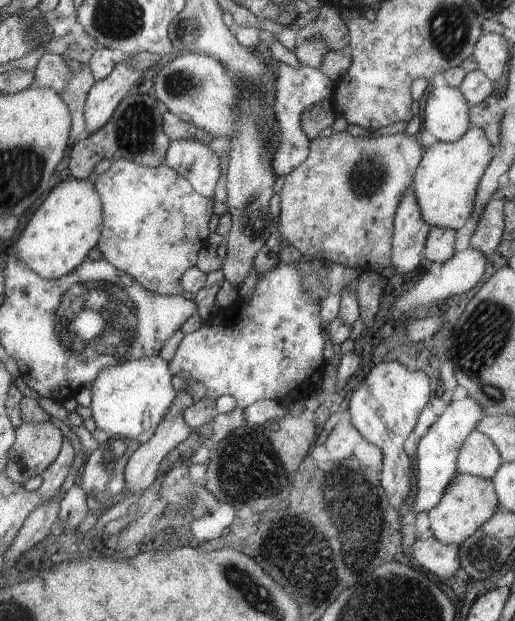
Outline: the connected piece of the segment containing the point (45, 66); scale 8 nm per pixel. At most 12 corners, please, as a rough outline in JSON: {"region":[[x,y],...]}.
{"region":[[45,53],[35,71],[39,87],[65,91],[71,79],[63,55]]}

